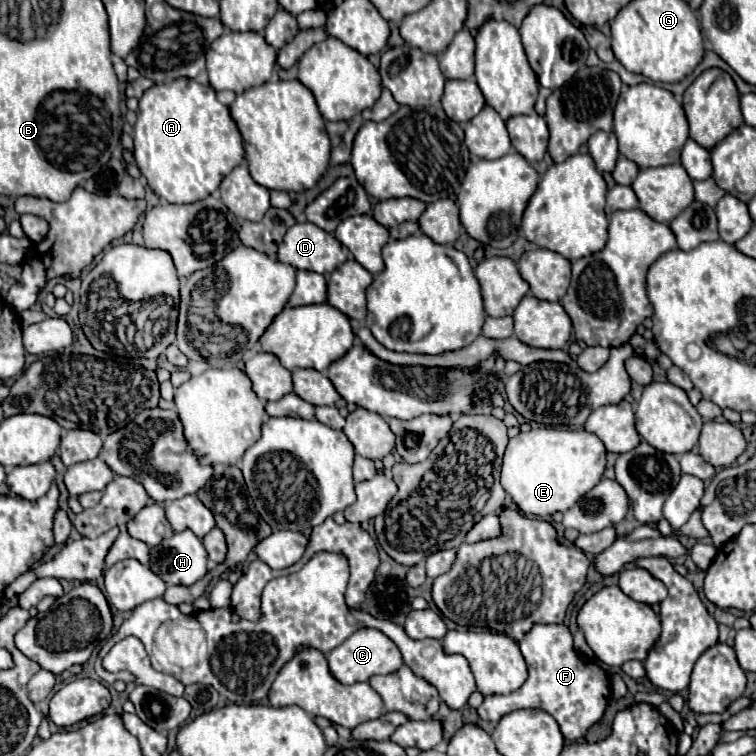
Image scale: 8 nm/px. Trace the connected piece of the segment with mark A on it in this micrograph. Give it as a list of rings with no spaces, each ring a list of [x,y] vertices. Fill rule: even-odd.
[[[180,78],[172,84],[154,84],[140,98],[138,120],[134,124],[134,158],[156,196],[172,204],[190,204],[204,200],[218,190],[222,178],[242,162],[244,146],[228,108],[216,100],[216,92],[196,80]]]

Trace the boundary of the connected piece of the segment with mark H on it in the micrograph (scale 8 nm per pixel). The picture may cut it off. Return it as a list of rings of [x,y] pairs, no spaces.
[[[184,530],[164,540],[164,544],[150,550],[150,568],[168,586],[192,586],[206,574],[208,554],[202,540]]]

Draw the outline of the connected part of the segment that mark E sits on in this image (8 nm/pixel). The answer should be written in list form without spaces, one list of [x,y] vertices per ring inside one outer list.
[[[534,428],[510,438],[502,460],[502,488],[526,516],[544,518],[572,508],[600,482],[604,466],[606,450],[598,436],[586,430]]]

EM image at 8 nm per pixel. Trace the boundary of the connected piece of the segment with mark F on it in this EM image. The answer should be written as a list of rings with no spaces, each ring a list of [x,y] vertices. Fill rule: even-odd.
[[[538,624],[520,642],[520,652],[528,664],[528,680],[516,692],[506,696],[486,696],[478,708],[478,716],[496,724],[502,716],[514,710],[538,708],[556,718],[566,740],[582,738],[596,724],[610,698],[610,680],[596,662],[584,662],[572,644],[572,634],[566,624]]]

